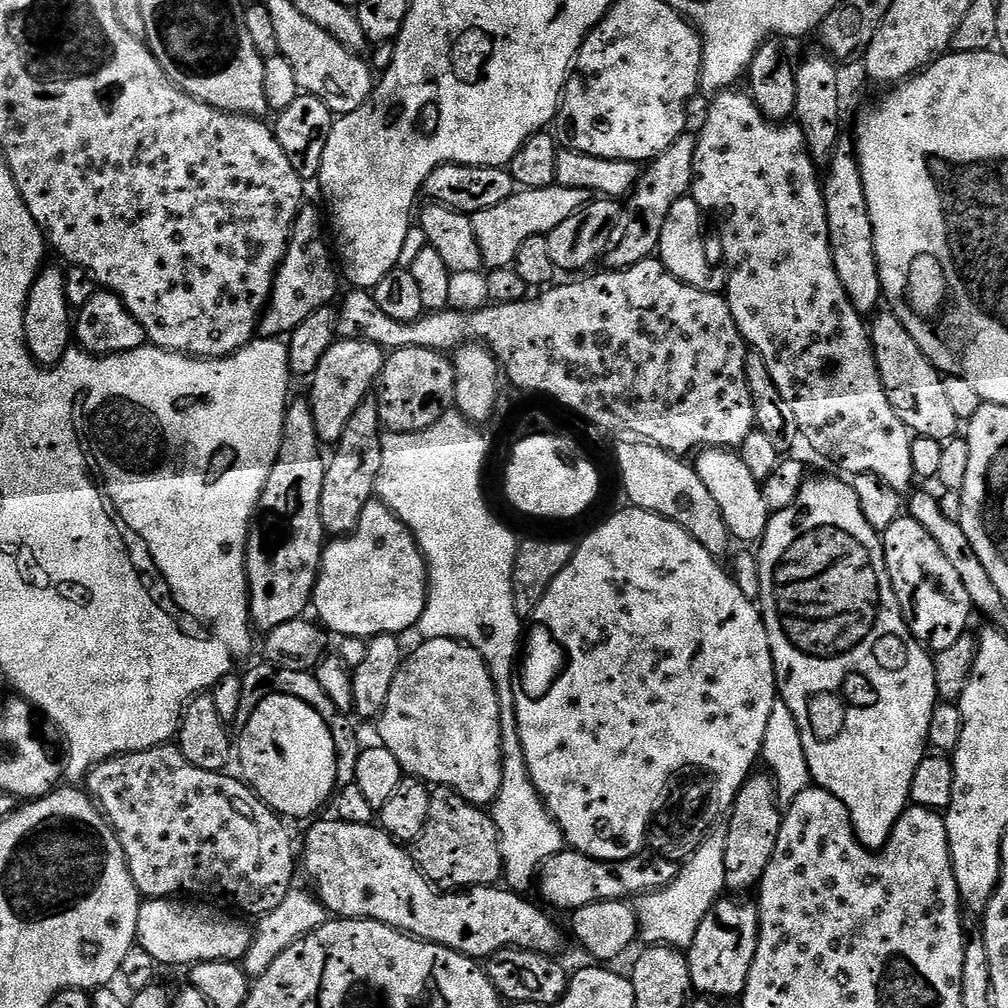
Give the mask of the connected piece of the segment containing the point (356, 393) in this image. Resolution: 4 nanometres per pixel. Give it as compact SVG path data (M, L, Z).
M337 339L326 350L326 354L322 354L310 378L310 403L316 434L325 445L334 446L340 441L342 430L346 430L346 422L350 422L354 410L358 410L360 403L369 399L385 359L385 349L365 340Z

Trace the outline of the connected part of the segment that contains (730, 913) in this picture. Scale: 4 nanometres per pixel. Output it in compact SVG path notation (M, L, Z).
M721 898L702 918L694 942L686 949L692 987L704 998L725 998L724 996L743 997L746 982L750 978L750 966L754 966L754 954L758 950L760 937L760 912L755 903L747 904L744 898Z

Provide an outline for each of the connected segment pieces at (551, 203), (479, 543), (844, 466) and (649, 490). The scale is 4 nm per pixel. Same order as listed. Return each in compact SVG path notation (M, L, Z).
M525 188L513 192L506 202L498 202L498 206L490 206L481 212L471 213L474 234L478 238L480 253L484 264L489 269L507 268L515 261L518 246L526 242L526 238L547 236L566 218L570 218L578 210L582 210L589 203L590 194L586 190L573 188Z
M452 410L440 417L438 422L434 422L425 432L388 432L381 435L382 442L382 466L380 467L380 476L376 480L375 495L386 505L390 511L398 517L410 531L412 537L416 539L416 545L420 547L420 553L424 555L425 562L428 563L428 601L424 607L424 613L418 625L418 632L424 640L437 640L446 638L447 640L459 640L461 644L469 644L478 654L483 656L486 666L492 675L492 681L496 683L496 694L500 703L500 761L502 762L502 784L496 795L496 799L490 805L490 815L492 821L496 823L496 829L500 835L500 856L504 859L502 869L502 880L511 891L520 894L525 890L528 883L537 879L538 873L545 860L552 856L565 851L566 841L564 831L556 824L556 819L548 812L548 807L544 805L544 800L540 797L540 791L534 786L534 782L528 773L526 758L522 754L522 742L518 738L518 725L516 724L516 694L514 691L514 673L518 668L518 653L522 648L522 628L520 624L522 617L516 612L516 603L512 593L512 571L516 561L516 549L518 547L518 536L511 532L512 528L508 524L504 526L494 526L488 518L488 512L482 511L480 503L480 490L477 489L477 475L480 454L482 446L480 444L483 431L477 425L473 424L467 417L460 415L458 411Z
M724 90L715 97L716 100L708 108L708 117L704 120L704 129L696 136L696 153L694 154L694 174L692 175L692 199L698 202L698 206L708 214L711 212L728 212L728 221L724 224L724 237L720 244L724 247L724 256L728 259L727 277L728 287L726 299L730 306L730 314L742 334L742 338L758 353L766 362L766 370L770 370L770 378L774 378L774 386L782 390L782 398L790 405L794 414L796 431L820 456L825 456L832 464L837 464L842 471L848 472L849 477L861 476L862 474L874 474L886 482L886 486L894 486L902 494L913 491L912 480L917 479L914 470L914 462L910 458L910 446L914 436L908 428L894 414L894 406L884 393L880 371L876 365L876 354L870 339L866 320L856 307L850 302L846 290L842 290L842 282L838 282L838 274L834 270L834 258L830 250L830 234L826 222L826 206L824 205L824 193L822 191L822 180L816 172L817 165L813 164L812 157L808 155L808 148L804 144L804 135L800 125L795 122L773 122L768 120L758 110L751 95L747 91Z
M644 445L620 448L620 462L628 492L631 492L637 504L664 512L664 517L685 528L711 556L723 557L723 552L730 545L728 527L722 518L722 510L718 510L718 502L714 502L710 490L706 490L691 463L671 452L659 452L656 448L646 448Z

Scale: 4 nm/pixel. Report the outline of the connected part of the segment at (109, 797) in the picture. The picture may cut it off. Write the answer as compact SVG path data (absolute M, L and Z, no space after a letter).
M169 742L160 744L157 748L151 748L150 750L128 752L124 756L112 756L108 760L103 760L101 764L94 764L86 777L86 791L99 804L100 811L107 816L108 823L116 832L118 842L126 856L128 869L134 878L134 886L140 891L141 897L150 900L167 900L179 896L184 898L207 898L209 901L219 902L221 905L229 904L229 906L224 906L229 909L237 908L237 910L232 909L237 913L245 912L245 914L240 913L245 917L261 918L274 910L276 906L281 905L288 892L294 888L292 875L298 872L298 856L297 853L296 856L292 853L292 836L284 829L285 821L277 816L267 804L262 803L259 796L244 783L243 779L237 778L235 775L233 775L234 777L224 775L228 774L223 771L207 772L198 766L194 766L180 753L180 749L175 743Z

